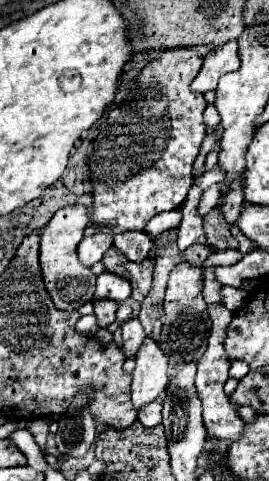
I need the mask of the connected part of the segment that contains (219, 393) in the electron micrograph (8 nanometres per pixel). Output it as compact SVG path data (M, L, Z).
M210 304L208 306L208 314L212 318L212 336L210 336L210 342L208 342L208 350L198 360L194 384L198 388L198 392L200 392L200 400L202 400L203 407L202 416L204 416L204 426L206 426L208 436L212 436L216 440L224 440L224 438L236 440L236 438L240 438L240 430L242 430L244 422L236 414L232 404L228 402L228 396L224 394L224 384L228 380L230 362L228 362L228 356L224 354L224 348L222 348L224 326L228 326L228 318L232 318L232 312L224 304L214 304L214 306Z

